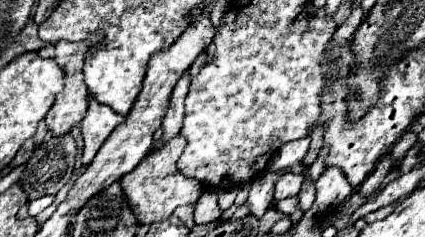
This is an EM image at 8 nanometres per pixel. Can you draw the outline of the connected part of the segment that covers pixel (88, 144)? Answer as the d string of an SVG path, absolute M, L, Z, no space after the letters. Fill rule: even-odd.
M93 97L89 99L89 109L85 119L81 121L81 133L85 141L85 151L83 151L83 167L89 167L105 139L111 135L111 131L123 123L125 117L117 115L113 109L99 105Z

